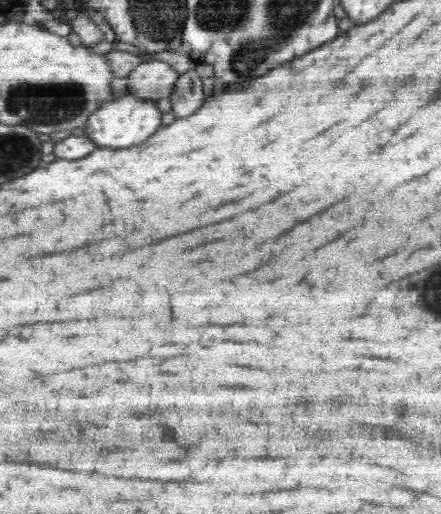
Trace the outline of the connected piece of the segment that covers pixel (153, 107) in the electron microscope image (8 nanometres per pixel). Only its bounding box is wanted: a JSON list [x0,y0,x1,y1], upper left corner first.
[84,94,162,148]

